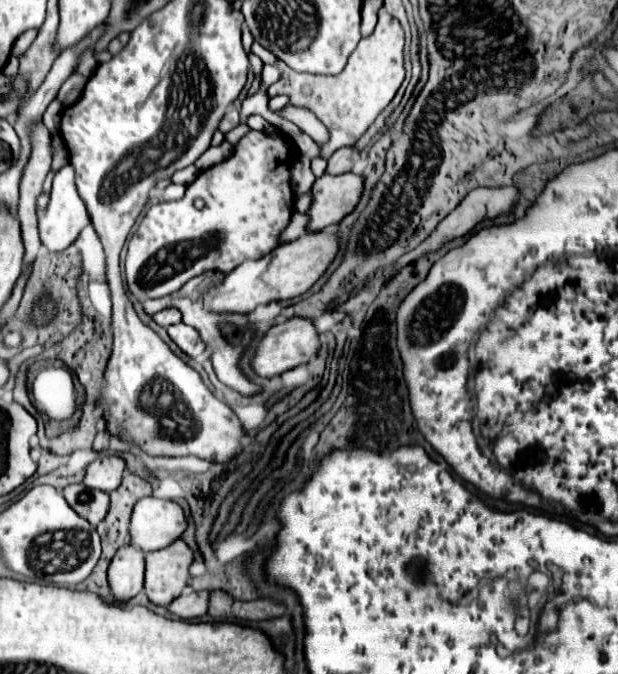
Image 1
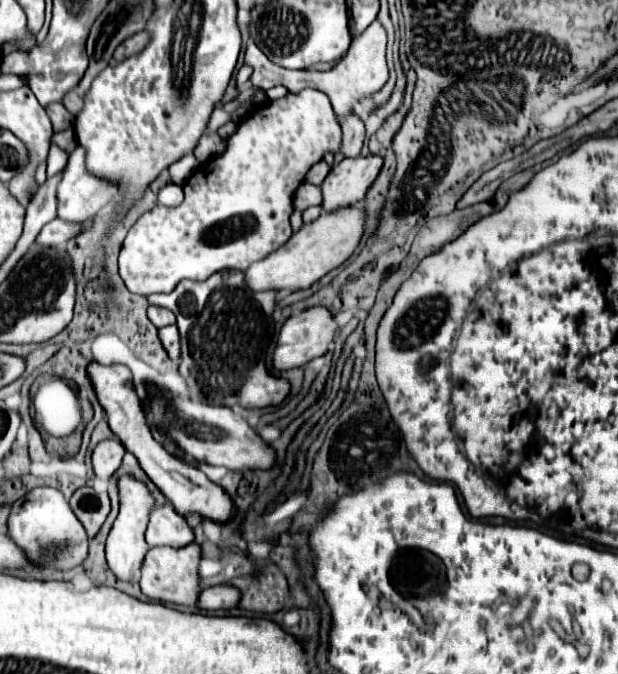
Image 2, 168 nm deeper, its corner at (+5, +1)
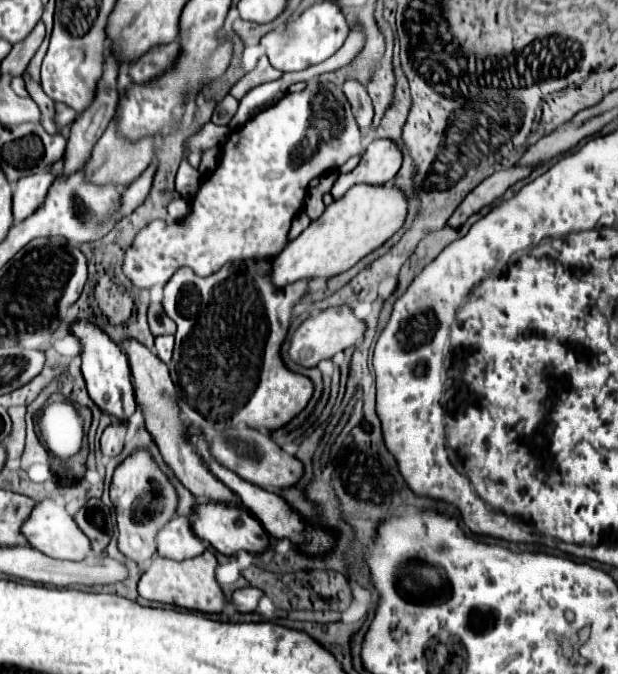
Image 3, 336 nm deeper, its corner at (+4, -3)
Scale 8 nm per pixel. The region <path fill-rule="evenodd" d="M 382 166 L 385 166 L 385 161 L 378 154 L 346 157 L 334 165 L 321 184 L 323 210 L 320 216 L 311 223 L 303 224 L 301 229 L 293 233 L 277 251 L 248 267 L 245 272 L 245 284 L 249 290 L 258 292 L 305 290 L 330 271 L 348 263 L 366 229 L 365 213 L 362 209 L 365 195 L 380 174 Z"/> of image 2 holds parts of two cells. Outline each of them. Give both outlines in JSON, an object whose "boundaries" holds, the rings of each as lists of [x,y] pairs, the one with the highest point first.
{"boundaries":[[[[378,154],[346,157],[334,165],[321,184],[323,211],[337,211],[340,207],[363,204],[382,166],[385,166],[385,161]]],[[[362,204],[340,207],[337,211],[323,211],[315,221],[305,223],[277,251],[253,263],[245,272],[245,284],[249,290],[258,292],[286,292],[308,289],[324,275],[348,263],[361,242],[366,229]]]]}

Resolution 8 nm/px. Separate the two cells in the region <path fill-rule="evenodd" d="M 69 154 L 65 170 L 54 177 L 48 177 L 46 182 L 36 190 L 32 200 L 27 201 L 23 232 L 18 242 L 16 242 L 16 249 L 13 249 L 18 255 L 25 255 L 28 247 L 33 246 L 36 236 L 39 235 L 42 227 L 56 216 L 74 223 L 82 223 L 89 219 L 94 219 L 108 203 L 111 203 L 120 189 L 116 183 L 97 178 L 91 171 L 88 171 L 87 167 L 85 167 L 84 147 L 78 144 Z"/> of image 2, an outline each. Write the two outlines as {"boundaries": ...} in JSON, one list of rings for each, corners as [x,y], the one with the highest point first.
{"boundaries":[[[[79,144],[70,153],[60,183],[57,187],[57,216],[65,221],[82,223],[94,219],[114,199],[119,185],[97,178],[85,167],[85,148]]],[[[63,172],[48,177],[46,182],[36,190],[32,200],[27,201],[23,232],[16,242],[16,249],[13,249],[18,255],[25,255],[28,247],[33,246],[42,227],[57,216],[57,187],[61,176]]]]}

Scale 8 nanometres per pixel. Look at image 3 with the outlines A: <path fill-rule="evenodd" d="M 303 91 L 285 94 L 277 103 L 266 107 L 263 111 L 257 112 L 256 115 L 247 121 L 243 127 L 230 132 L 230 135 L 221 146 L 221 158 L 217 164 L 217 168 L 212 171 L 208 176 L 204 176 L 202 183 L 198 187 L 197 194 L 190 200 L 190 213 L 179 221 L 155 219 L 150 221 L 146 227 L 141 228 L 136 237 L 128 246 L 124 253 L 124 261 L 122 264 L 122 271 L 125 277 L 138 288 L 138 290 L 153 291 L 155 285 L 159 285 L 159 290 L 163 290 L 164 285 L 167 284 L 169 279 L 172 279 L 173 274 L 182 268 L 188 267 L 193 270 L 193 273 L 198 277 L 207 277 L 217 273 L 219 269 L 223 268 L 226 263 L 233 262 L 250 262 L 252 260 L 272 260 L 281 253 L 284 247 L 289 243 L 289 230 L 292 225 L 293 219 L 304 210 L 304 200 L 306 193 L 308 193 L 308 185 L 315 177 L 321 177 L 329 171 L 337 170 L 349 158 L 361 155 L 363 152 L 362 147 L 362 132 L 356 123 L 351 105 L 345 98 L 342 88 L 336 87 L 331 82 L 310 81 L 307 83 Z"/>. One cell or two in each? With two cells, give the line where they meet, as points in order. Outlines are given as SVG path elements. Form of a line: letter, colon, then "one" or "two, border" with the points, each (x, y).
A: one

